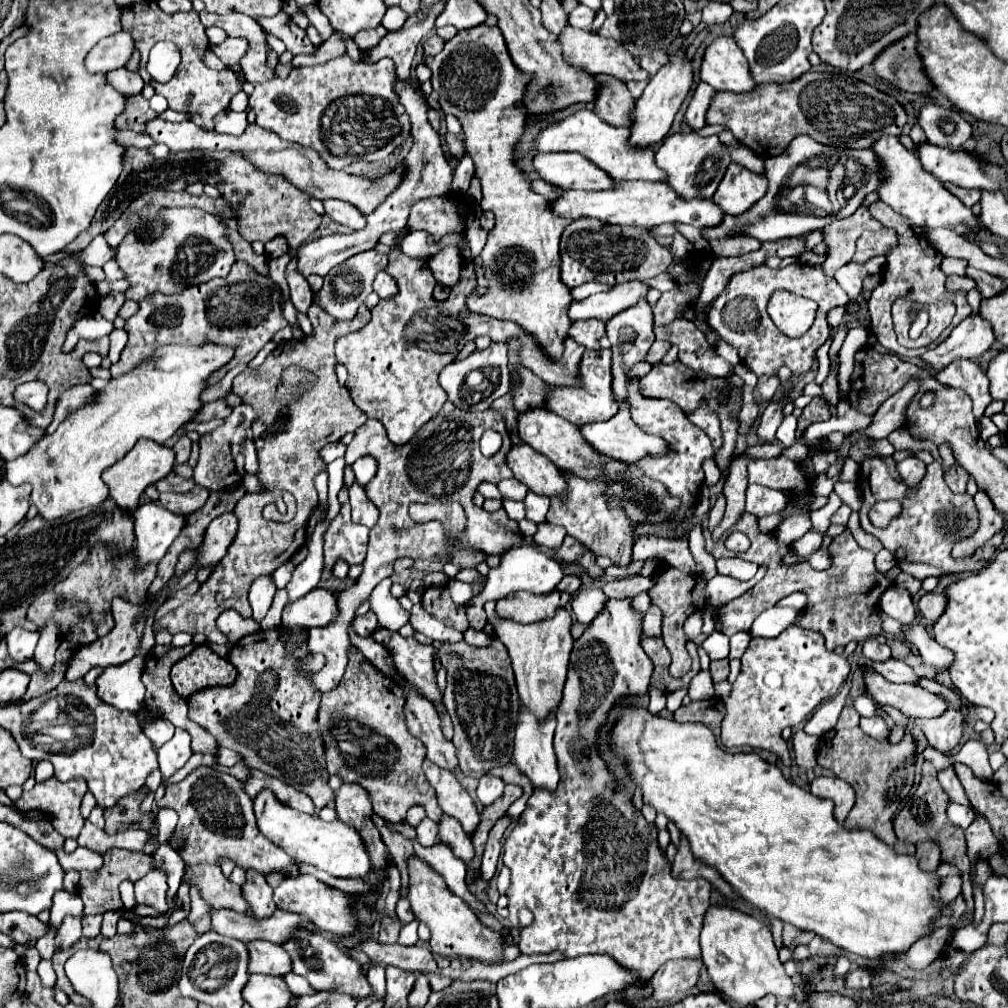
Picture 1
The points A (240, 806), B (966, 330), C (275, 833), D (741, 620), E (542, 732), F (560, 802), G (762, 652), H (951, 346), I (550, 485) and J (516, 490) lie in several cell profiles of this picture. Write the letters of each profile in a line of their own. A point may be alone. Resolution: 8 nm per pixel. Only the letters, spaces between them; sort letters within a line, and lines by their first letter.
A
B H
C
D
E
F
G
I
J

